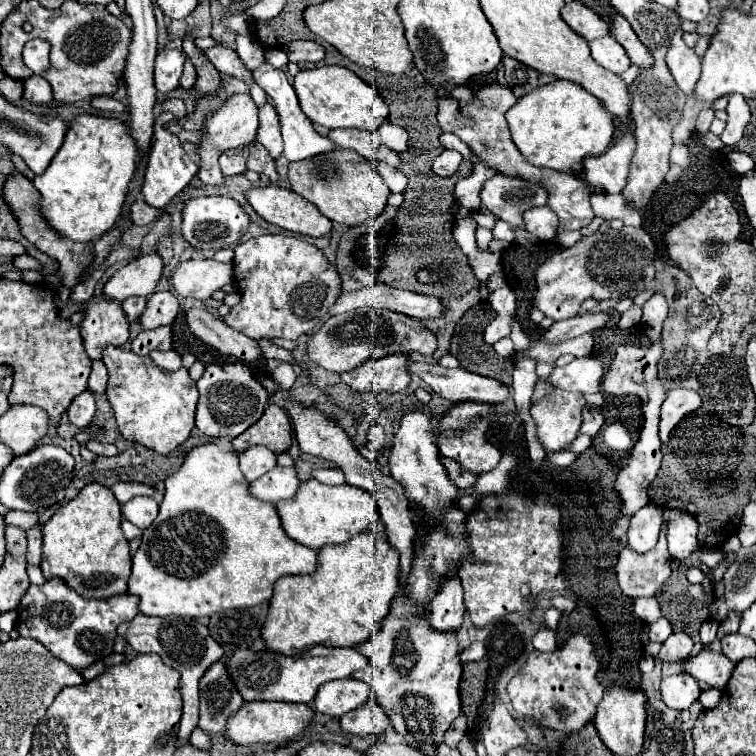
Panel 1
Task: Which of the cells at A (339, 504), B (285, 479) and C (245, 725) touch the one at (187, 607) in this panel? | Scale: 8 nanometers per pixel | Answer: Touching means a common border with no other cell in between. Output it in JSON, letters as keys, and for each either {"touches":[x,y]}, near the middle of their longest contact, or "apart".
{"A":{"touches":[287,534]},"B":{"touches":[255,497]},"C":"apart"}

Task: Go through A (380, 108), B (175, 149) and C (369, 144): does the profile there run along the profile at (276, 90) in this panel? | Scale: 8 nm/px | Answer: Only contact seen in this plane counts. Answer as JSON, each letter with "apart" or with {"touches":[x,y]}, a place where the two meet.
{"A":{"touches":[300,107]},"B":"apart","C":{"touches":[334,142]}}

